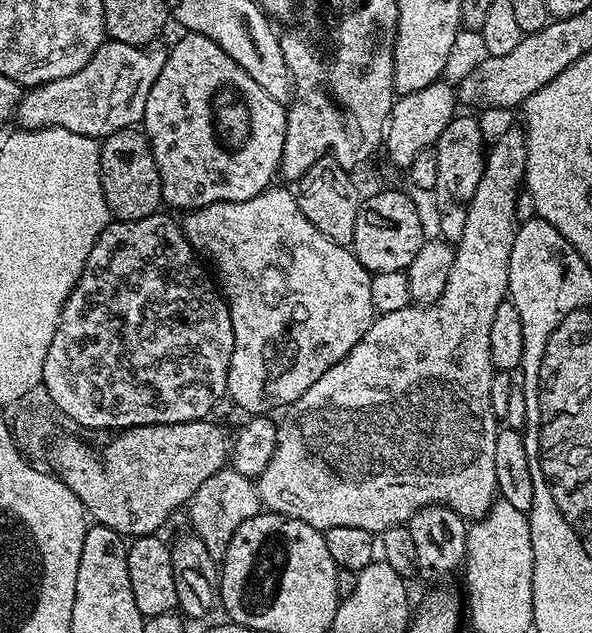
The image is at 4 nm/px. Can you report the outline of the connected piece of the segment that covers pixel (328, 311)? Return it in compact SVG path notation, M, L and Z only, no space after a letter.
M272 186L261 195L249 198L245 202L217 202L204 208L190 209L184 216L187 217L181 220L181 227L185 238L196 253L207 252L206 259L211 259L216 270L220 272L217 280L227 301L227 307L231 310L233 322L233 358L229 362L227 396L237 407L244 408L247 414L271 414L278 404L290 406L294 400L301 398L301 394L305 394L305 390L309 390L309 386L313 386L313 382L317 382L317 378L321 378L321 374L325 374L325 370L329 370L329 366L341 362L341 358L345 358L345 354L349 354L349 350L353 350L353 346L361 342L361 338L375 321L377 313L373 306L372 273L367 272L365 266L361 266L350 247L325 238L325 234L321 234L321 230L317 230L317 226L313 226L313 222L309 222L305 214L301 214L301 206L292 189L290 192L287 188Z

